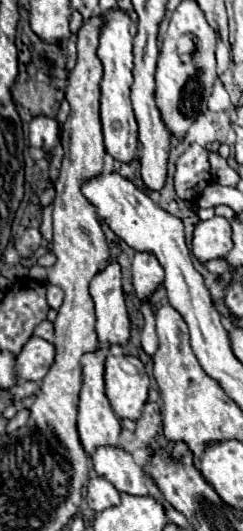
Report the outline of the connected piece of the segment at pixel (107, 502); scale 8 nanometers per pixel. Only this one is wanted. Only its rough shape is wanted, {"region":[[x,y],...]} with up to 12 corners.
{"region":[[104,477],[88,481],[88,505],[94,511],[114,507],[120,493]]}

